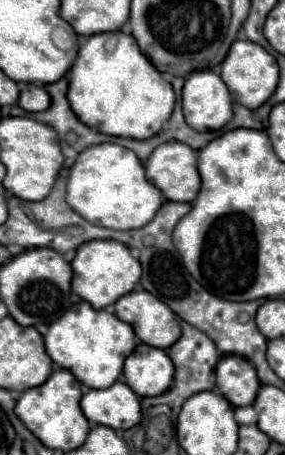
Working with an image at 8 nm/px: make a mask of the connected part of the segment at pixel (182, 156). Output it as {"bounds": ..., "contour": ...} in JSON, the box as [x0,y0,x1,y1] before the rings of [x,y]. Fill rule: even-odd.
{"bounds":[145,142,201,202],"contour":[[[165,142],[145,162],[145,174],[167,200],[193,202],[201,188],[197,154],[183,142]]]}

